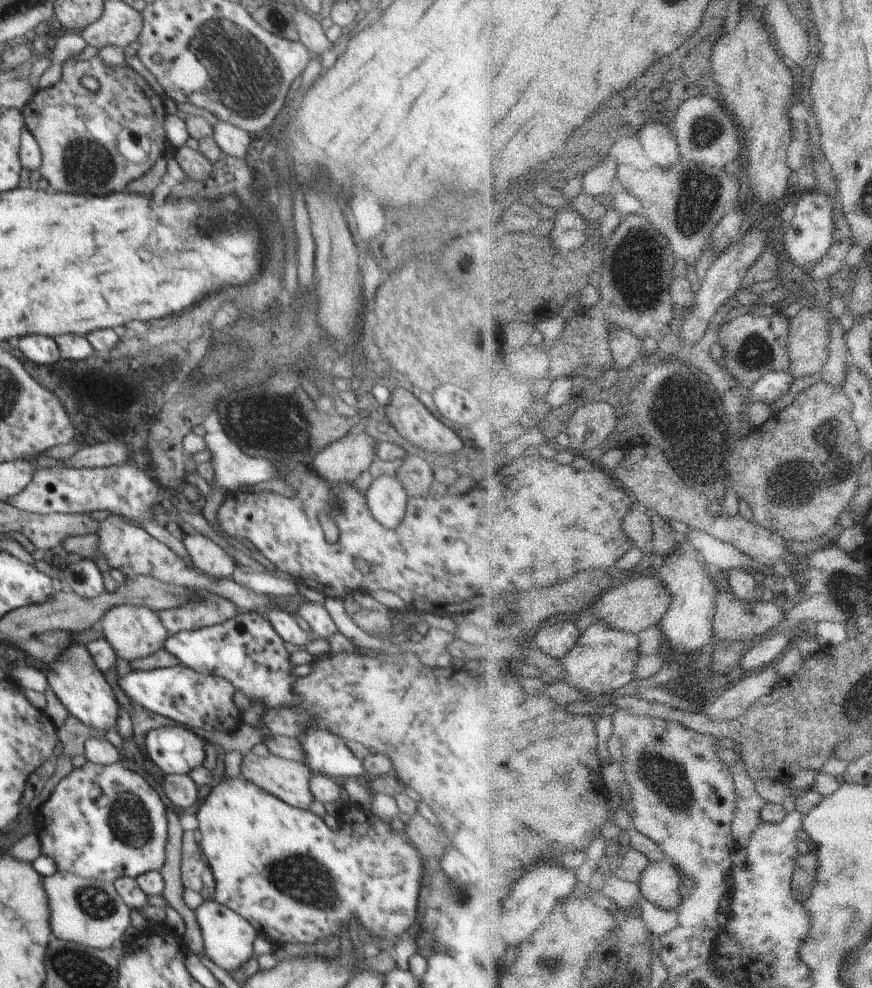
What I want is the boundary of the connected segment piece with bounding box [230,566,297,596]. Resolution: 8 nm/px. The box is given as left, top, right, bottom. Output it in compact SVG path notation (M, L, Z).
M235 566L230 576L236 584L251 590L257 594L294 595L297 593L296 585L293 582L276 578L272 574L256 572L243 567Z

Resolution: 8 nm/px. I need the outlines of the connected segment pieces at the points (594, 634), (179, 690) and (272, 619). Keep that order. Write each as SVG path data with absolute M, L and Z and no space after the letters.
M597 620L580 638L579 644L563 660L560 676L572 687L594 695L613 693L623 686L636 683L636 670L641 660L638 633L618 631Z
M180 662L172 668L157 668L149 671L131 670L117 678L117 683L124 694L136 704L140 704L140 706L150 710L150 712L156 712L160 716L170 718L177 725L182 725L189 729L198 728L230 733L236 731L242 724L242 713L236 708L233 699L236 689L232 686L232 682L228 682L228 680L224 680L224 678L219 676L212 676L212 674L200 674L200 672L188 668Z
M272 607L272 609L262 610L262 613L282 640L296 644L296 646L306 646L312 640L313 636L298 625L291 612Z

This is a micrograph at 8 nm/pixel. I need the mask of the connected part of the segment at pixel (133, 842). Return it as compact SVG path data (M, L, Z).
M122 758L109 765L98 765L87 759L84 766L75 768L62 778L47 800L33 809L40 852L54 860L58 872L112 884L118 878L136 878L145 872L160 872L166 862L167 807L160 794L140 774L125 766Z

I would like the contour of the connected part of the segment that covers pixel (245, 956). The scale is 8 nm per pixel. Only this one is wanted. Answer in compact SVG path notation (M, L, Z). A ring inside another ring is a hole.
M215 900L204 901L200 908L195 910L195 914L202 933L204 954L214 964L227 972L236 972L240 966L252 960L254 940L260 934L248 920Z

